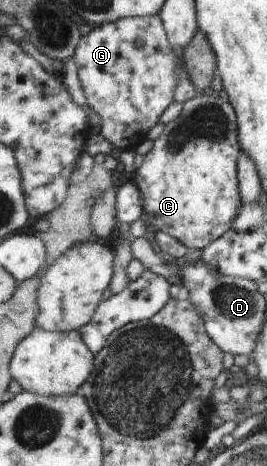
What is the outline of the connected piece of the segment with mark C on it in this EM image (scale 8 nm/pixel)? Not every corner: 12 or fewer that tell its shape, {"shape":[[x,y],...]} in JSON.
{"shape":[[182,104],[135,171],[141,219],[188,249],[242,204],[237,117]]}

